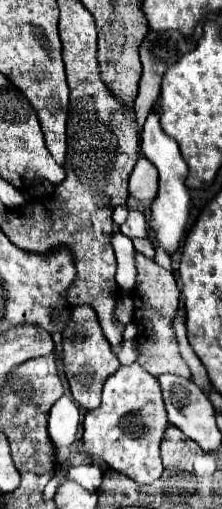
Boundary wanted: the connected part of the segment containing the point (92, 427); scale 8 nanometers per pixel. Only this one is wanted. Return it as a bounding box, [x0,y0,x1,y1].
[84,362,168,484]

